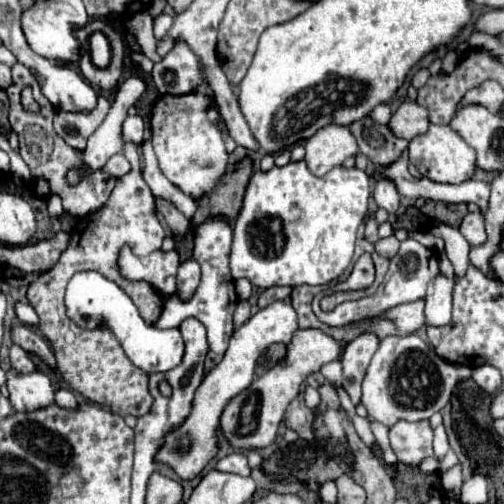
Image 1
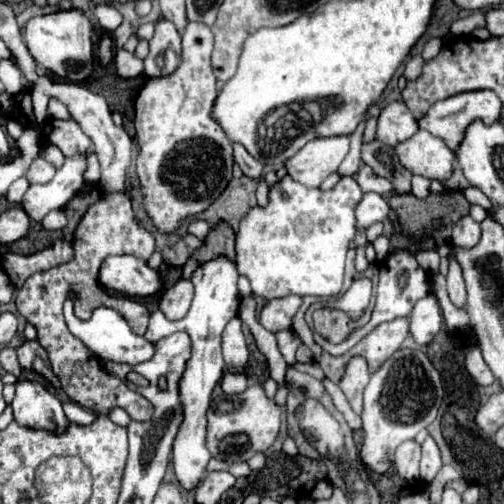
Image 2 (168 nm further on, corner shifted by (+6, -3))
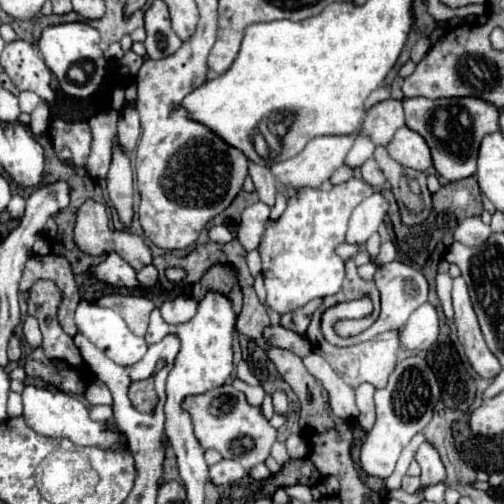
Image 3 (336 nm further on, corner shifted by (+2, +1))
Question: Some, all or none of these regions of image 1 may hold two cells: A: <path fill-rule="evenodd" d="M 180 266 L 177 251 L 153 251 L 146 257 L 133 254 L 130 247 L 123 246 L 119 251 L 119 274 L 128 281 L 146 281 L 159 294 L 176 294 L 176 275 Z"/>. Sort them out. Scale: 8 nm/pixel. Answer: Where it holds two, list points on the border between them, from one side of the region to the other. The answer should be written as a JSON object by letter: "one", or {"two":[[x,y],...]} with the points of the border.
{"A":"one"}

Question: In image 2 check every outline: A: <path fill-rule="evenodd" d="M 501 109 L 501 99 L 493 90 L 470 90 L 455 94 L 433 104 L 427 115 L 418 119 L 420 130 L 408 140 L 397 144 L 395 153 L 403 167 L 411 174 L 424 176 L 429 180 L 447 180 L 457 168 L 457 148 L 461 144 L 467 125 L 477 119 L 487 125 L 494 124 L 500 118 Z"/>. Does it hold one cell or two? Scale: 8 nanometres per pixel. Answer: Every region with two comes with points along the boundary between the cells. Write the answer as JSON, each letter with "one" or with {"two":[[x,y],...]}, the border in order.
{"A":{"two":[[420,129],[426,129],[438,136],[456,152]]}}

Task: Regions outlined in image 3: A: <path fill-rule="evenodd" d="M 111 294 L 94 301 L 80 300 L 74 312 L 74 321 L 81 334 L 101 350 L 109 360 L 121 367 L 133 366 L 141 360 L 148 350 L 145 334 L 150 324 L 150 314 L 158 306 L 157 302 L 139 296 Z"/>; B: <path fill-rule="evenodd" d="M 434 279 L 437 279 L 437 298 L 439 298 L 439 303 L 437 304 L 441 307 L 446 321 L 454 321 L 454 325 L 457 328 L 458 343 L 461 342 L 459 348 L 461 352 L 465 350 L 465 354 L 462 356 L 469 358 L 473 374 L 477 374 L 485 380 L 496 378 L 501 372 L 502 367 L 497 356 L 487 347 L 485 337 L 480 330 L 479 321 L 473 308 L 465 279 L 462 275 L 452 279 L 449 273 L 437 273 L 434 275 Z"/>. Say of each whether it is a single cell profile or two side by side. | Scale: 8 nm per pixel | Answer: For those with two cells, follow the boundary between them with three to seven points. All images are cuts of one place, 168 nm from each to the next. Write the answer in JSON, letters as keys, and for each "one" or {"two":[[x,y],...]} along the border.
{"A":{"two":[[95,302],[114,309],[133,333],[143,337]]},"B":{"two":[[453,279],[451,284],[451,303],[454,320]]}}

